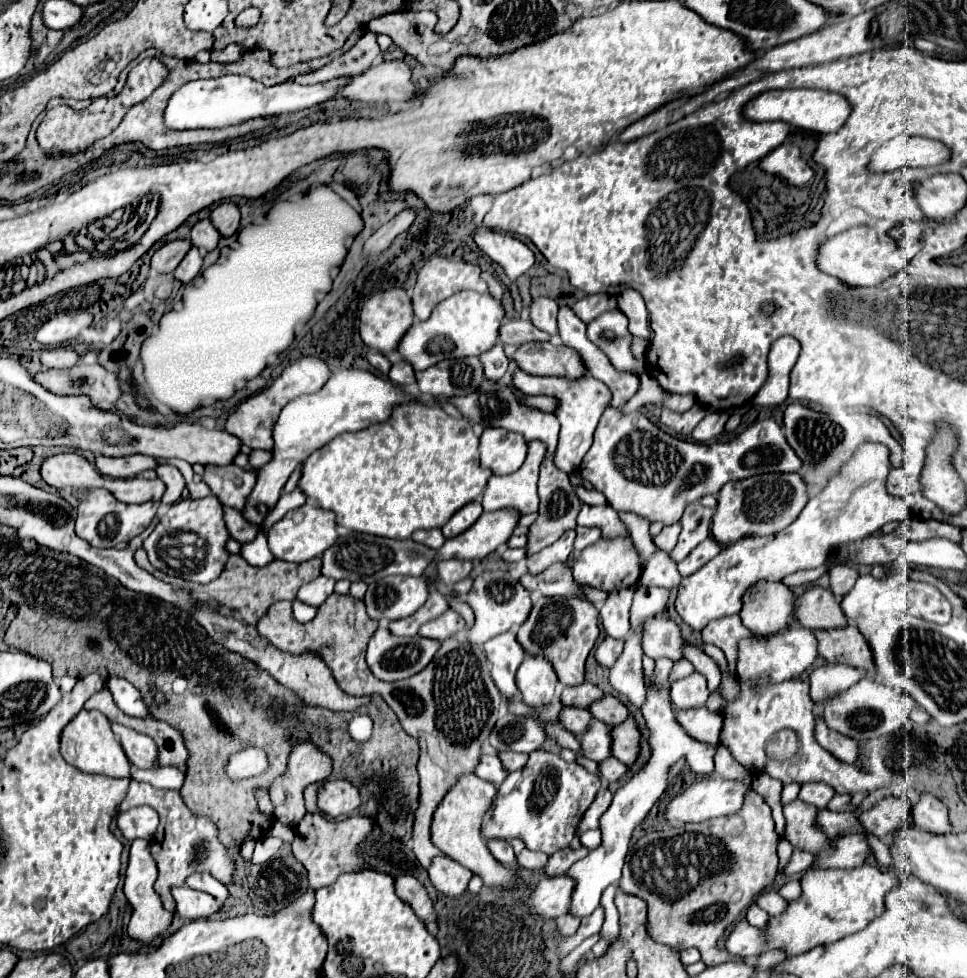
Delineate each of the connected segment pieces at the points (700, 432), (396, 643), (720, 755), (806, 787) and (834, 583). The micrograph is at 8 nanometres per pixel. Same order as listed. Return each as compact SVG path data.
M709 412L693 430L693 439L697 442L713 440L723 432L727 422L725 412Z
M379 626L367 648L367 664L379 680L395 682L395 680L403 680L403 678L409 678L409 676L421 672L431 662L437 648L439 648L437 640L429 640L429 638L421 638L421 636L397 638L385 626Z
M725 744L717 746L717 756L715 756L715 774L725 776L725 778L739 778L743 782L751 782L751 774L737 764L737 760L733 760L733 756L729 754L729 750L725 748Z
M813 782L813 784L803 784L799 792L799 800L815 806L815 808L825 808L829 800L835 796L835 790L823 782Z
M833 566L831 574L829 574L829 582L831 582L831 592L841 600L853 586L857 580L857 570L851 566Z

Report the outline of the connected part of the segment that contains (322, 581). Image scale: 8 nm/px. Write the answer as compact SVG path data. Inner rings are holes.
M321 575L301 588L301 596L297 596L297 600L309 606L319 606L334 592L335 582Z

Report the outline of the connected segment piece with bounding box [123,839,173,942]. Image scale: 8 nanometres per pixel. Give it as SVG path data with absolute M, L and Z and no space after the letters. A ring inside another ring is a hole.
M144 839L134 840L129 850L129 866L125 872L123 892L125 892L131 908L133 908L133 916L131 916L131 922L127 926L127 932L131 938L141 940L141 942L151 942L153 938L157 938L171 924L171 918L173 918L171 912L163 910L161 900L153 890L155 878L157 878L157 864L151 856L150 843Z

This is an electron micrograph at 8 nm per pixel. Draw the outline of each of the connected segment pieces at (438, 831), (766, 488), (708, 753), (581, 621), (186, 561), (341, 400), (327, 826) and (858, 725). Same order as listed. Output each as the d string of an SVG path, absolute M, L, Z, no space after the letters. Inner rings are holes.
M465 774L457 778L457 784L449 788L449 794L443 796L441 804L435 808L433 820L431 820L431 838L433 844L449 858L457 860L465 868L469 868L473 874L479 874L487 886L503 886L507 888L515 880L515 872L507 866L499 864L487 850L487 842L481 838L481 818L485 810L491 806L491 800L495 796L495 786L491 782L485 782L477 778L475 774Z
M763 474L739 482L727 482L719 492L717 512L713 516L713 536L719 544L729 546L745 536L773 536L797 520L809 494L799 474Z
M669 658L655 660L653 682L659 686L659 690L647 690L647 702L641 708L645 724L649 728L649 746L651 746L651 756L649 756L647 764L641 770L637 770L627 780L627 784L621 786L613 794L611 806L599 818L599 830L603 832L601 846L597 850L591 850L585 858L581 858L577 864L573 864L573 868L567 870L567 876L573 880L573 896L571 896L569 912L567 912L571 916L577 916L577 918L589 916L599 906L601 890L605 886L609 886L609 882L617 882L621 878L621 868L623 868L623 862L627 856L627 846L629 846L631 834L645 820L645 816L651 812L651 808L657 804L657 800L667 790L669 770L675 766L675 762L685 756L689 766L697 768L695 770L697 774L701 774L701 776L713 774L715 748L689 738L687 732L677 724L677 720L673 716L673 704L669 702L667 676L669 676Z
M539 598L533 604L533 610L525 624L517 632L517 642L523 648L533 648L533 654L541 654L545 660L553 662L557 678L563 686L577 686L583 682L585 660L599 638L599 618L597 610L589 600L581 598L565 598L551 600Z
M209 494L201 500L179 500L169 512L159 520L157 528L143 542L143 548L149 556L149 562L161 570L183 580L209 584L213 582L225 568L225 560L229 558L227 550L229 532L223 522L223 506L221 502Z
M337 370L329 378L329 382L321 388L321 392L291 400L281 410L281 416L273 428L273 442L275 442L273 460L269 464L265 464L263 468L259 468L257 486L253 488L249 502L245 506L245 512L243 512L243 516L249 522L259 524L259 534L253 542L241 546L241 556L251 566L259 566L259 568L263 568L265 564L271 564L275 560L275 556L269 552L267 538L261 532L261 522L265 516L257 512L257 504L265 504L265 506L273 508L281 496L281 490L283 490L287 478L303 460L307 460L309 454L313 454L315 450L319 450L321 446L325 446L329 440L333 440L339 434L357 432L357 430L369 428L371 424L389 420L395 406L413 402L413 400L415 398L409 392L401 390L391 380L383 380L367 370Z
M307 812L295 824L293 854L307 868L309 886L313 890L319 890L323 886L333 884L343 872L353 872L353 870L365 868L363 860L357 854L357 848L369 832L371 832L371 820L363 818L363 816L351 816L345 820L327 820L319 812Z
M863 678L841 696L833 698L831 702L825 702L821 714L825 716L829 728L839 730L841 734L855 740L869 740L869 738L897 732L909 720L913 708L915 708L915 700L911 696L887 688L883 684L877 684L869 678Z

